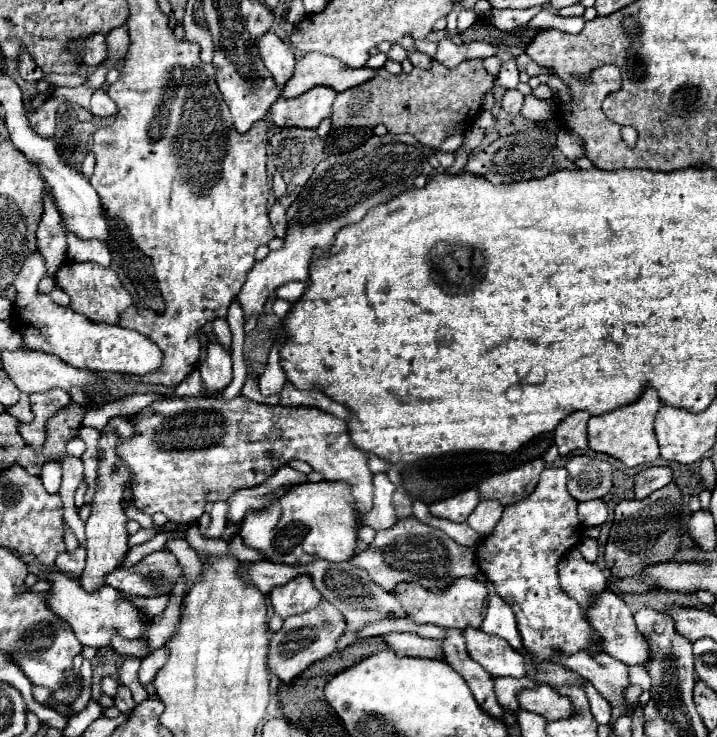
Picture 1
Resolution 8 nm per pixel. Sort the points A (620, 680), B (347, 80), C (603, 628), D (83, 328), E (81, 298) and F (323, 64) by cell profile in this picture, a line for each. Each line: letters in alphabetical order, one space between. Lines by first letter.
A
B F
C
D
E

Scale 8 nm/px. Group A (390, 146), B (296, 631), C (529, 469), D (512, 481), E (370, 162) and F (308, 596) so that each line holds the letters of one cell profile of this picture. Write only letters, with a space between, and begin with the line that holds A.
A E
B
C D
F

